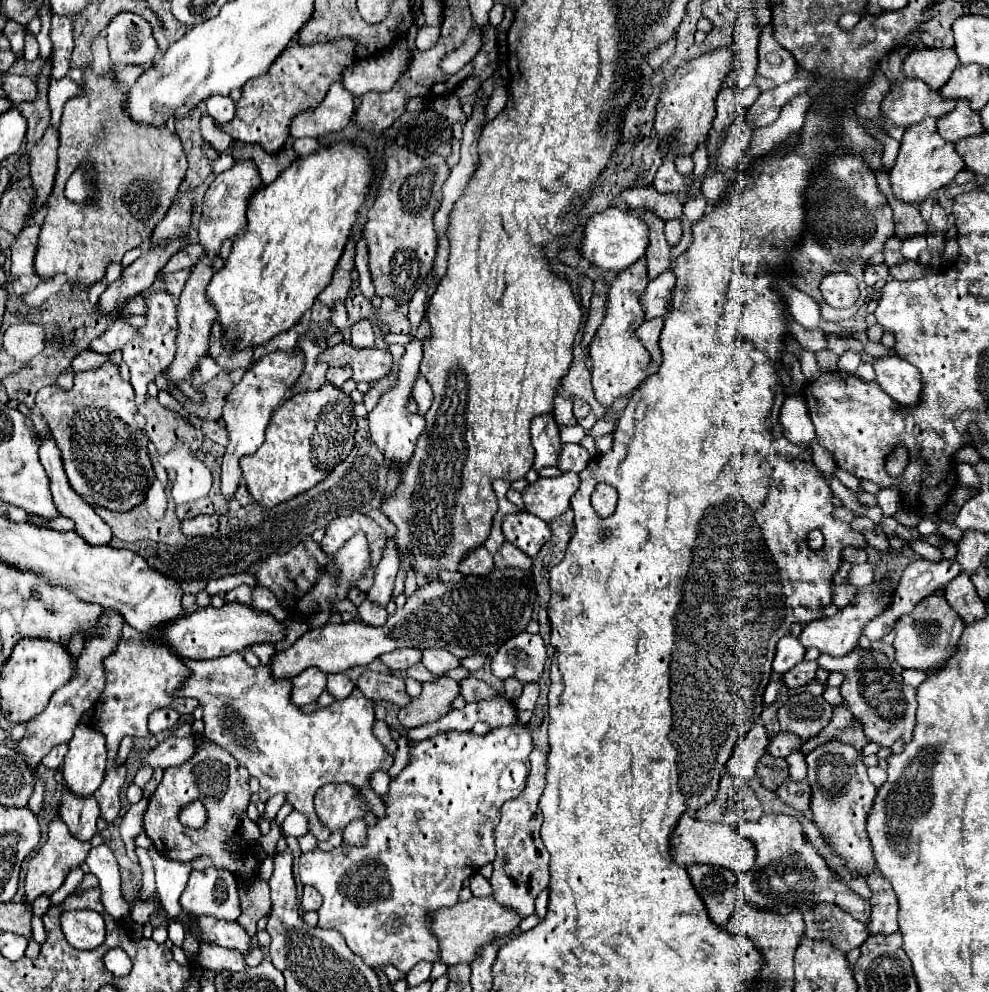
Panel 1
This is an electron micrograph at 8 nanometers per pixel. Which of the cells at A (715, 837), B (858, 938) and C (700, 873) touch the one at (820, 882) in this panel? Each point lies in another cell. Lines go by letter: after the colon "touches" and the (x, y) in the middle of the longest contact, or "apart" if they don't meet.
A: touches (755, 851)
B: touches (840, 908)
C: touches (739, 888)

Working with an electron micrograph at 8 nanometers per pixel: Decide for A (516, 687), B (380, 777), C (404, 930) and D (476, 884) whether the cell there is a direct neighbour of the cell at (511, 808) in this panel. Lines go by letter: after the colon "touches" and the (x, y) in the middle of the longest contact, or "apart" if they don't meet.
A: apart
B: apart
C: touches (506, 801)
D: touches (491, 886)

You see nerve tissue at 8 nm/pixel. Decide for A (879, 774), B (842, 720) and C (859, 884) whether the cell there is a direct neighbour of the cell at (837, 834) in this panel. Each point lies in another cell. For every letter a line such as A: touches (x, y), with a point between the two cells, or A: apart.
A: touches (870, 780)
B: touches (838, 740)
C: touches (859, 875)

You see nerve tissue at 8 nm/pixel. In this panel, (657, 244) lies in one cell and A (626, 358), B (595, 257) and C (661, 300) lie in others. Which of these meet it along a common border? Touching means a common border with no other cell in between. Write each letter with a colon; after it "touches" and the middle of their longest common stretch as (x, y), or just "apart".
A: touches (646, 267)
B: touches (647, 225)
C: touches (659, 274)

